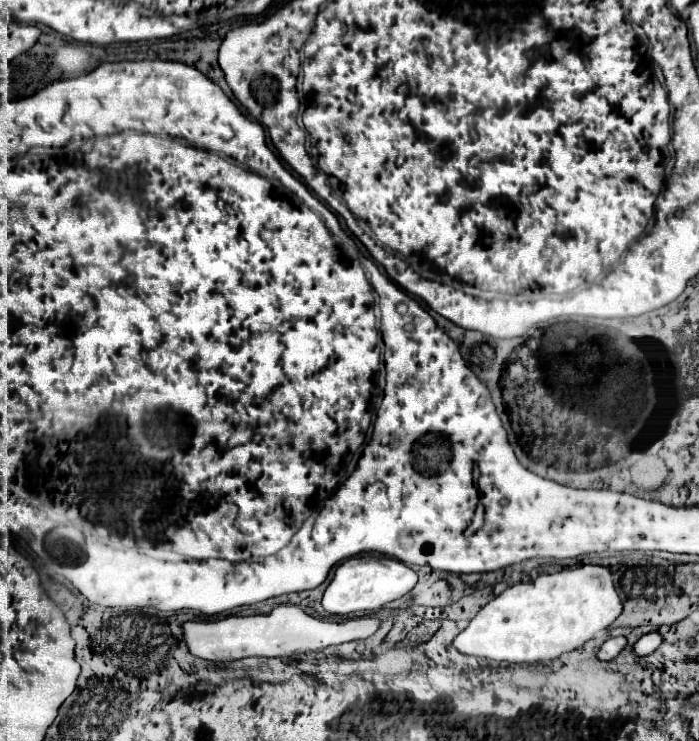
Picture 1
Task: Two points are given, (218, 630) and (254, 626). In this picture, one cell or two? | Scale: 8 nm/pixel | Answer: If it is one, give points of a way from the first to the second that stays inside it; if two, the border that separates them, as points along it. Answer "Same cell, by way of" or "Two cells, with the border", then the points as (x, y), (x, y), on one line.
Same cell, by way of (236, 627)

